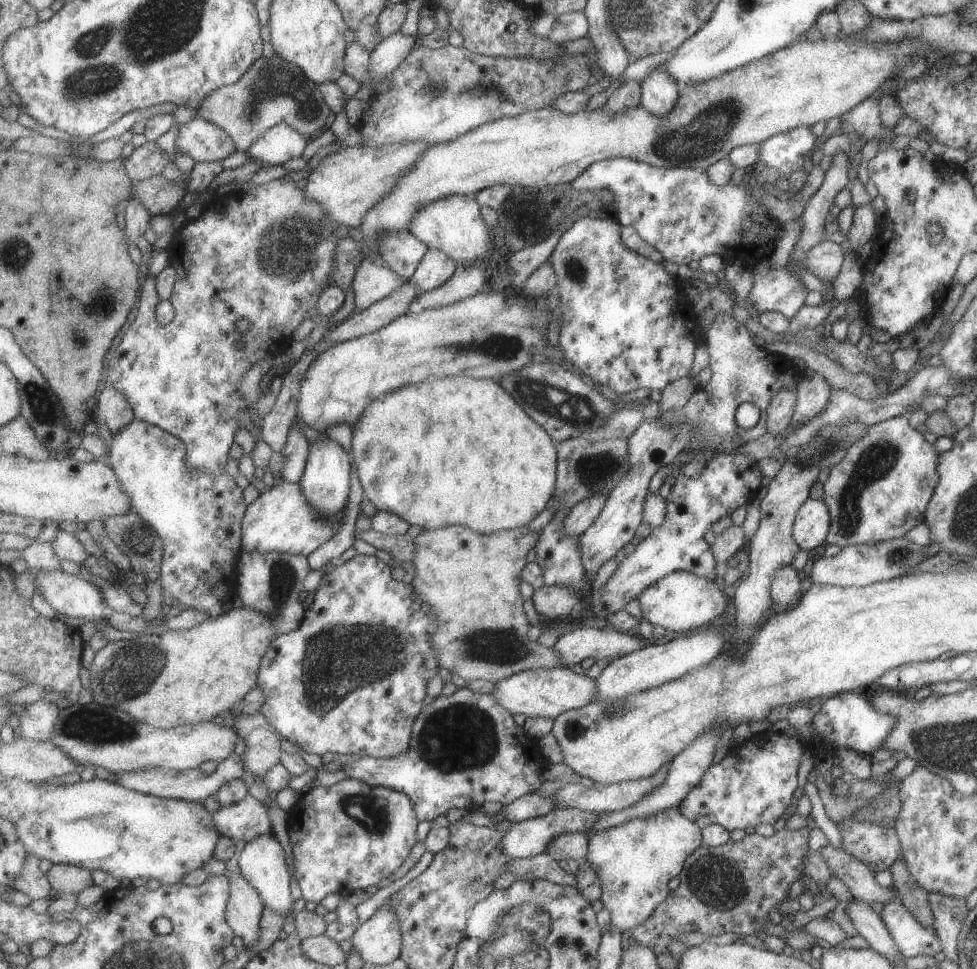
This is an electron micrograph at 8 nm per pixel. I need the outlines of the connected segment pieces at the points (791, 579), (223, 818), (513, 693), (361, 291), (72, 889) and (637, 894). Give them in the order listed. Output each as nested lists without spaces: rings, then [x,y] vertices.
[[[792,565],[784,566],[775,576],[771,585],[772,601],[780,610],[796,607],[800,603],[802,574]]]
[[[253,795],[242,803],[222,806],[213,816],[221,836],[232,840],[248,844],[265,835],[275,836],[270,810],[262,800]]]
[[[565,665],[554,669],[531,669],[496,684],[493,694],[500,704],[514,714],[523,714],[526,717],[547,717],[556,720],[573,709],[589,706],[598,696],[596,680],[588,675],[581,676]]]
[[[371,258],[364,260],[363,265],[357,269],[354,289],[357,307],[367,310],[394,295],[402,289],[410,279],[398,275],[389,265],[380,266]]]
[[[54,865],[48,872],[48,876],[57,895],[64,897],[77,896],[82,894],[86,888],[96,885],[92,871],[75,865]]]
[[[672,808],[655,816],[635,819],[619,826],[599,831],[591,836],[591,852],[586,858],[597,871],[602,884],[601,901],[610,911],[611,924],[620,933],[634,930],[654,916],[657,907],[671,894],[669,882],[683,870],[686,858],[703,844],[701,829],[692,820],[681,814],[679,808]]]

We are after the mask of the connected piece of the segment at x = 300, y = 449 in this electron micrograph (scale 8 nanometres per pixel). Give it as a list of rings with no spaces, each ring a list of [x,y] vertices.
[[[294,429],[284,455],[288,456],[288,463],[281,476],[290,483],[302,483],[311,456],[311,443],[306,436]]]

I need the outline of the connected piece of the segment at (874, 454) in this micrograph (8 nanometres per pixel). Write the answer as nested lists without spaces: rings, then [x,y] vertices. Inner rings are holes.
[[[906,415],[869,425],[866,435],[848,448],[848,453],[839,464],[831,467],[831,474],[823,484],[822,500],[831,515],[826,546],[837,544],[844,548],[900,539],[922,523],[928,500],[932,499],[939,482],[939,454],[934,444],[929,444],[922,433],[910,426]]]

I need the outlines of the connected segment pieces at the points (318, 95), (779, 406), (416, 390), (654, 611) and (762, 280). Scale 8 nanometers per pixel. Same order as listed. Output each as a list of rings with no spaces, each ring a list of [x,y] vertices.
[[[278,52],[272,58],[260,58],[244,79],[236,85],[216,90],[198,108],[202,119],[225,129],[234,138],[238,150],[246,151],[283,122],[290,124],[306,137],[316,138],[326,131],[333,109],[324,97],[320,85],[297,65]]]
[[[783,389],[776,394],[767,409],[767,432],[782,435],[791,424],[797,404],[797,390]]]
[[[433,377],[432,379],[426,380],[421,384],[411,385],[405,387],[404,389],[398,390],[397,392],[382,396],[380,399],[377,399],[375,402],[372,402],[372,405],[368,408],[368,411],[365,413],[363,419],[360,420],[360,423],[354,426],[353,430],[354,435],[354,444],[352,448],[352,454],[357,465],[359,478],[362,481],[363,487],[365,489],[364,495],[370,499],[377,510],[385,512],[394,512],[398,514],[401,518],[404,518],[407,522],[414,526],[422,527],[423,529],[442,529],[445,527],[454,526],[454,524],[465,525],[469,528],[472,528],[475,532],[483,533],[484,535],[491,536],[499,534],[500,532],[505,532],[508,530],[515,530],[518,528],[523,528],[529,526],[538,516],[541,516],[552,504],[557,496],[557,489],[559,484],[559,467],[560,467],[560,454],[558,444],[554,441],[554,438],[551,436],[551,433],[542,425],[539,424],[522,405],[516,401],[516,398],[512,396],[510,392],[500,382],[496,382],[496,379],[474,379],[471,377],[446,377],[439,378]]]
[[[677,571],[652,584],[644,590],[634,602],[632,609],[641,609],[636,613],[639,618],[666,629],[670,636],[688,634],[709,626],[713,620],[720,618],[728,606],[730,591],[720,590],[720,584],[690,572]]]
[[[768,260],[753,265],[754,287],[749,297],[759,312],[775,311],[793,319],[805,306],[809,291],[796,273],[786,266],[774,270]]]

